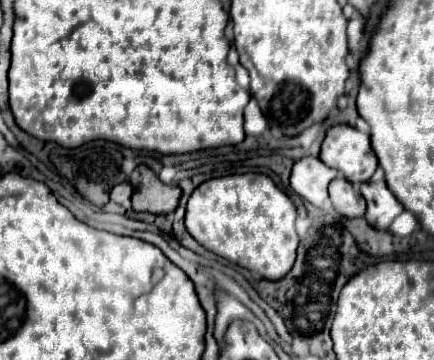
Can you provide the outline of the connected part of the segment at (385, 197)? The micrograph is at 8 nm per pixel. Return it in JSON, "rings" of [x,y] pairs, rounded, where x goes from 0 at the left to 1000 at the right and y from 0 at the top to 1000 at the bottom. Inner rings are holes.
{"rings":[[[885,503],[871,508],[839,508],[829,519],[834,547],[843,553],[843,614],[862,631],[862,636],[894,636],[899,619],[908,614],[908,603],[917,603],[931,575],[922,569],[922,558],[908,547],[908,536],[894,525],[894,514]]]}

